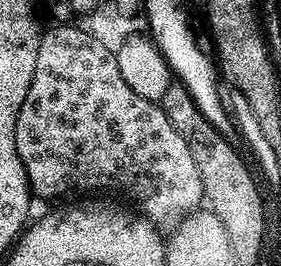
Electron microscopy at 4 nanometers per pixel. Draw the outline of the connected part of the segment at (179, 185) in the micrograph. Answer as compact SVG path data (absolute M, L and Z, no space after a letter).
M78 25L53 26L41 32L34 79L30 79L30 91L22 99L16 120L18 155L26 167L33 194L40 198L64 197L67 193L117 193L153 225L179 225L188 214L197 212L204 201L202 179L186 139L174 131L174 123L166 119L157 102L141 99L130 91L118 71L115 52L102 47Z

